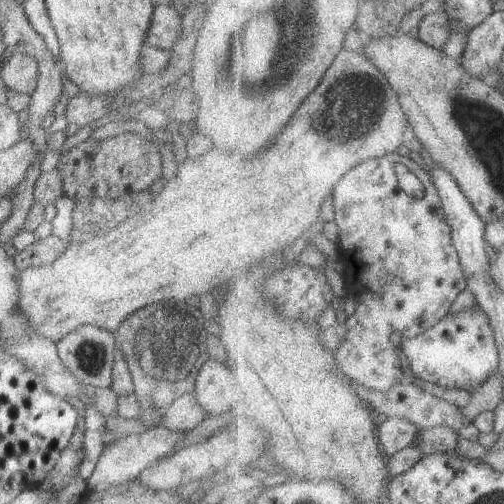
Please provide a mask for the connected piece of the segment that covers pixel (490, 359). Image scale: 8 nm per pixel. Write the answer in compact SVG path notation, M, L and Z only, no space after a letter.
M480 306L458 315L449 315L421 336L403 337L401 348L409 357L411 372L415 376L444 389L464 389L472 393L497 374L501 366L495 331L489 315Z

